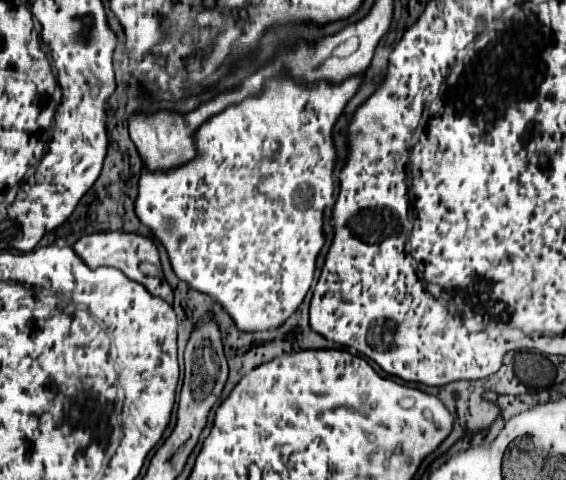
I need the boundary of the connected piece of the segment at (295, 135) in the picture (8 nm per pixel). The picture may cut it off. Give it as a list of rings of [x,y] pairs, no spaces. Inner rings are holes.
[[[280,76],[272,78],[266,82],[266,88],[262,96],[252,96],[246,98],[238,106],[230,106],[224,112],[216,114],[210,118],[206,124],[200,126],[196,132],[196,146],[198,146],[198,156],[188,162],[182,168],[174,168],[170,172],[148,172],[146,168],[142,170],[140,184],[138,184],[138,198],[136,198],[136,216],[140,218],[142,224],[146,224],[154,236],[164,244],[168,250],[172,268],[176,276],[184,282],[188,282],[192,288],[208,294],[214,302],[220,302],[224,310],[234,318],[236,326],[244,332],[258,332],[258,330],[270,330],[280,326],[304,300],[312,280],[314,280],[314,268],[316,268],[316,256],[324,244],[322,236],[322,212],[329,203],[334,203],[333,192],[336,179],[332,179],[337,160],[337,151],[332,138],[332,126],[336,124],[338,116],[342,114],[346,102],[354,96],[362,82],[362,76],[354,76],[344,80],[342,84],[296,84],[294,80]],[[262,160],[268,160],[266,164],[260,164]]]

